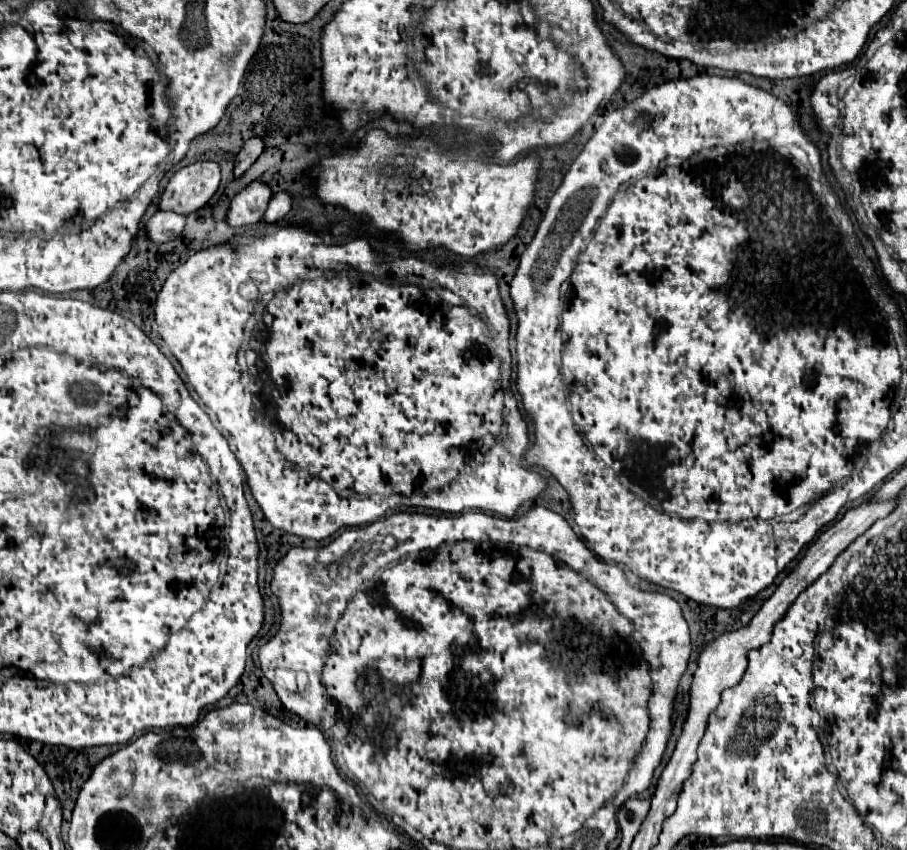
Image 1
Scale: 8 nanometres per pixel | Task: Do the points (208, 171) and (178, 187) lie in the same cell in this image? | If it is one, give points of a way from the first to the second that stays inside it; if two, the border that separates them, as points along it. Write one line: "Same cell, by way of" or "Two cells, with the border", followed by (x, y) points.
Same cell, by way of (193, 178)

